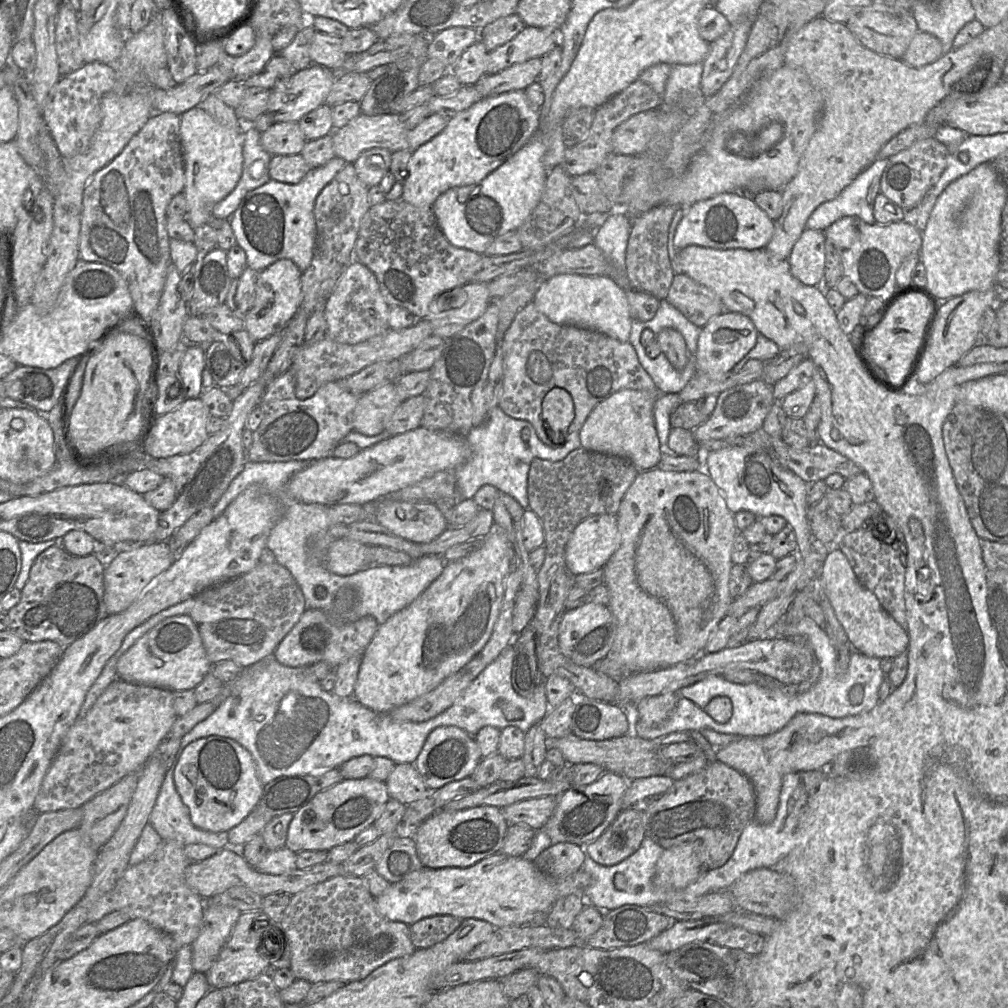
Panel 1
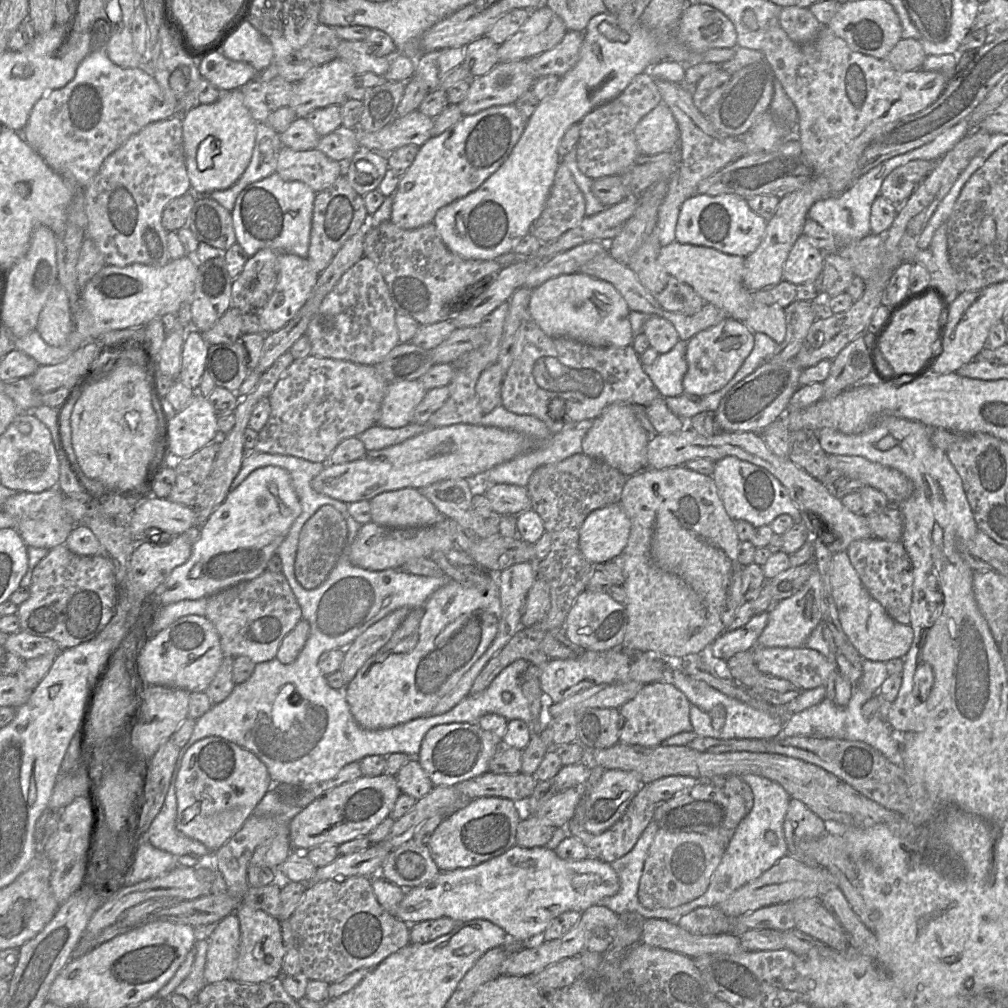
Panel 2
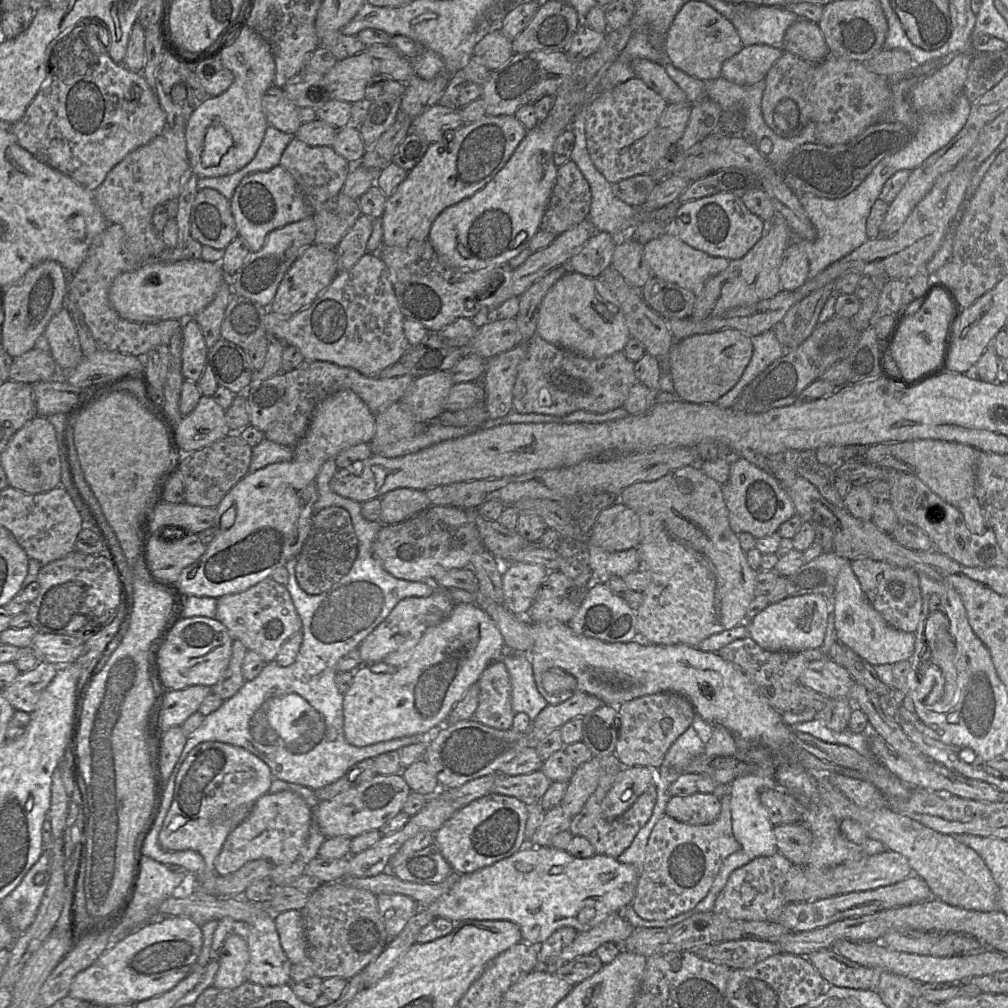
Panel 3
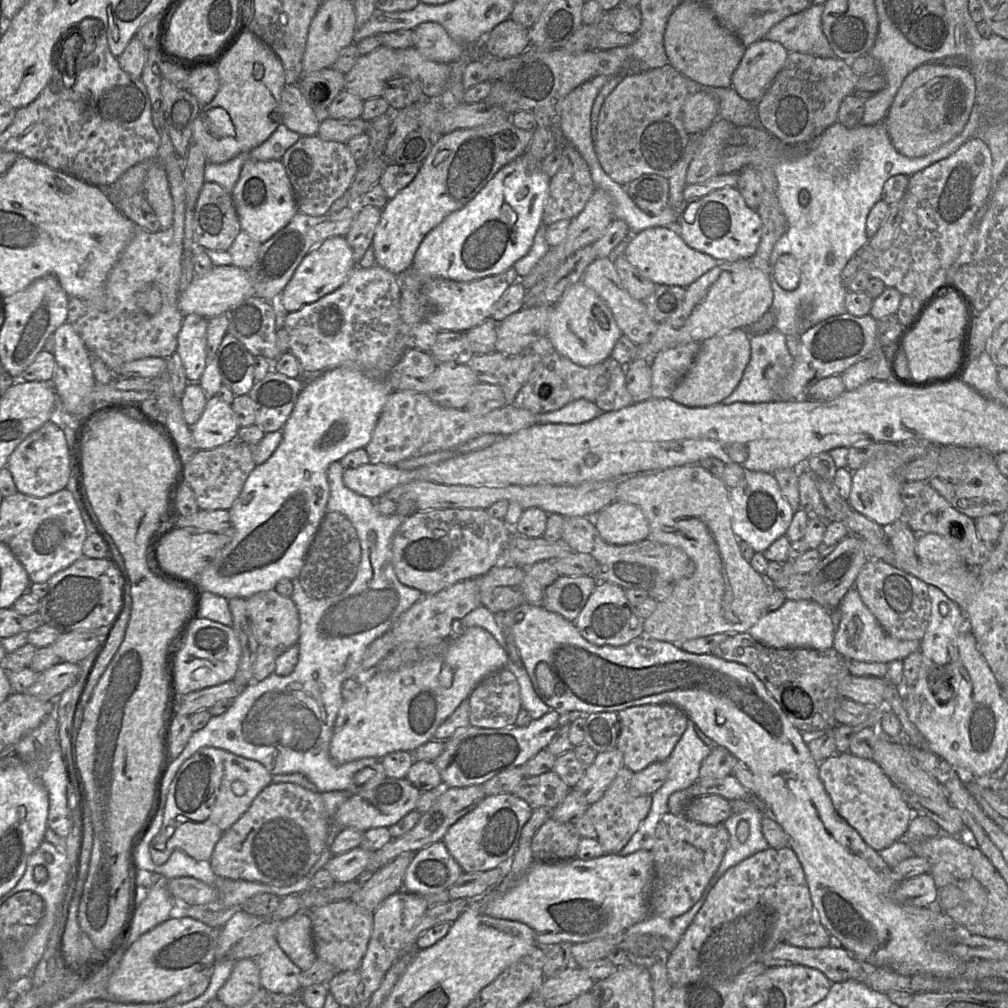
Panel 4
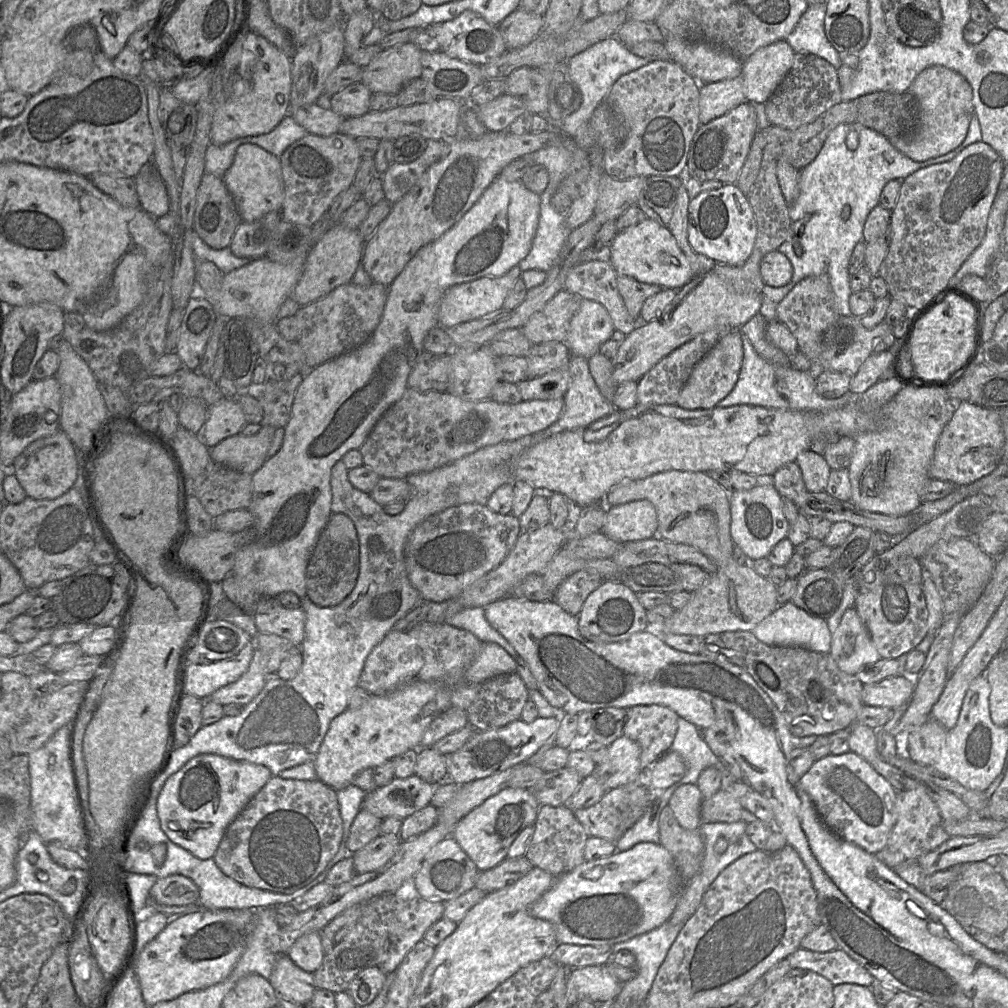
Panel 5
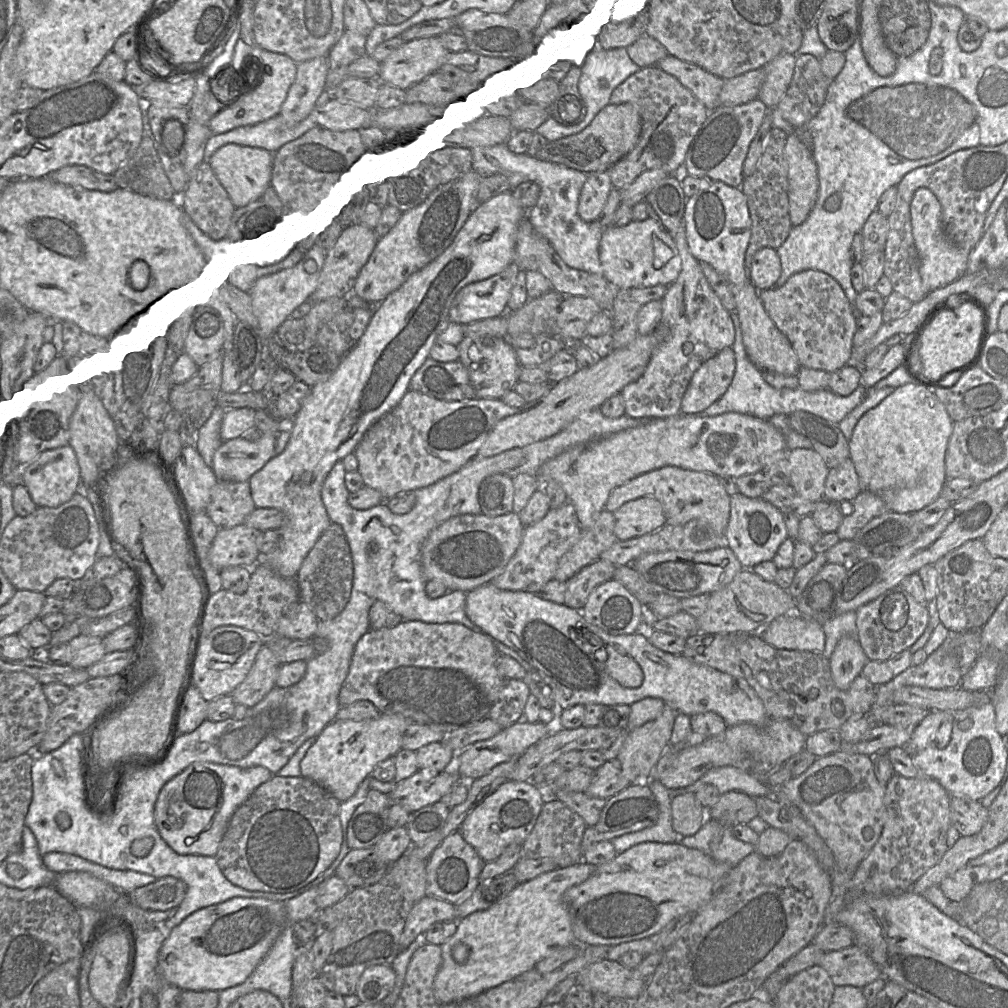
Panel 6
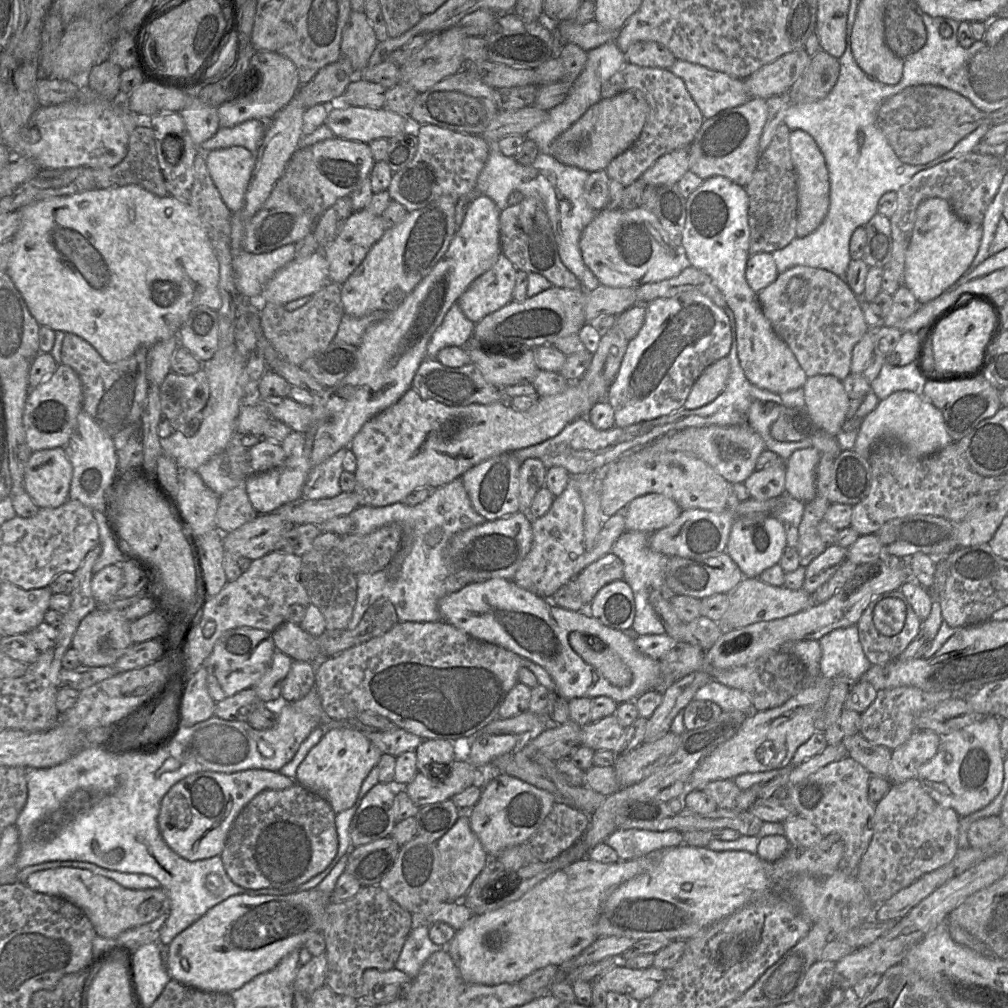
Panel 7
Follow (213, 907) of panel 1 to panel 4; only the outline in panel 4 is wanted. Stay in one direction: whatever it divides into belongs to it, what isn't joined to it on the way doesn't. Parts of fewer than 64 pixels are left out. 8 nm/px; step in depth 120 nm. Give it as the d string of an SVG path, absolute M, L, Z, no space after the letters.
M244 958L235 962L217 998L226 1006L240 1007L247 1004L261 989L260 970L256 960Z

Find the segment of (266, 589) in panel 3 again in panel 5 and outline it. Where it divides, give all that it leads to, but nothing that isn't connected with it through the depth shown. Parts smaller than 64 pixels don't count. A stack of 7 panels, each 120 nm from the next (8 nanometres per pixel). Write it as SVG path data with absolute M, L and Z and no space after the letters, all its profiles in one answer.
M260 597L257 601L254 622L259 633L281 636L300 646L305 635L306 615L302 607L287 609L276 597Z

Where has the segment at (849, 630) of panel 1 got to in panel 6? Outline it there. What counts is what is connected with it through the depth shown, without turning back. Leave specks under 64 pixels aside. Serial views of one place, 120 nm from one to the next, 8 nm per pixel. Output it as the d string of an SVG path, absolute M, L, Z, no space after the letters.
M849 636L838 641L829 660L834 684L840 690L847 690L868 662L859 641Z

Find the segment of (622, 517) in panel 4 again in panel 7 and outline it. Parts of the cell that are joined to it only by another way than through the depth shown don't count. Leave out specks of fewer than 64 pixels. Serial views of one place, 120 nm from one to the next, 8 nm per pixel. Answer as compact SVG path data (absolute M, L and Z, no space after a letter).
M658 493L639 496L623 509L625 531L652 534L670 525L682 512L675 501Z

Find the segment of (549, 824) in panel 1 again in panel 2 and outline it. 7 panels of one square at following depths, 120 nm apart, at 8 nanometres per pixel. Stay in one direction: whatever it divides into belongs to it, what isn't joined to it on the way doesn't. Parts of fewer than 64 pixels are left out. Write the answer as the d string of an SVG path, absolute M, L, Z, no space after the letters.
M620 769L605 770L598 782L586 791L572 820L577 820L582 828L592 834L602 833L623 816L642 786L642 780L636 772Z

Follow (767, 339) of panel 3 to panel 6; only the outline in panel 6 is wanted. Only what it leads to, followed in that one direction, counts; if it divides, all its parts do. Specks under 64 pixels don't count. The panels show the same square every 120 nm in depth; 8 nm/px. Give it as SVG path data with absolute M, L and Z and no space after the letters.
M736 310L730 311L730 317L734 324L735 329L735 340L732 345L732 349L735 354L735 373L732 379L731 384L729 385L727 391L712 405L710 405L706 410L704 410L702 413L697 413L702 416L717 416L728 412L736 412L740 414L747 414L751 415L763 420L768 420L775 414L784 414L789 415L790 413L793 413L795 411L805 411L809 412L811 414L814 414L816 416L819 416L833 424L839 424L855 407L857 407L862 400L864 399L868 389L866 389L864 386L859 385L856 390L851 393L849 396L839 396L829 389L822 389L818 391L813 392L807 392L802 390L801 388L796 389L790 389L790 388L781 388L776 389L769 385L763 378L762 372L759 371L749 360L742 340L742 332L740 327L740 321L736 314Z

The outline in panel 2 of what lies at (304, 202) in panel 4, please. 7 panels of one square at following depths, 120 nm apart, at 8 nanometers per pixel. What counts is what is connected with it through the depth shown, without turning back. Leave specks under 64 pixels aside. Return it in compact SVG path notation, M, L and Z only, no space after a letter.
M282 147L276 172L286 181L300 181L316 193L330 187L342 174L338 161L318 149L295 151Z

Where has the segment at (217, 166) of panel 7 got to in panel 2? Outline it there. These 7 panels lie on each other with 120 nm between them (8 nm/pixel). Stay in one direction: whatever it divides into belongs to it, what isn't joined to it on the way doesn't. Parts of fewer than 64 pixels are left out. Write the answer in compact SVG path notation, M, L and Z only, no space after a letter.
M277 172L248 185L231 212L236 241L249 257L264 248L308 257L316 195L305 183L286 181Z

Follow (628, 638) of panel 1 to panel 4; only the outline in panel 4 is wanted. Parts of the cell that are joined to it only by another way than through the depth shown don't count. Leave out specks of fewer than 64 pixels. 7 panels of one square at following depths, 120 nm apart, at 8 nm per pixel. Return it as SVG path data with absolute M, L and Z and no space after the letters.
M699 464L676 466L654 473L640 473L631 477L627 481L620 483L616 489L615 500L630 503L638 506L649 523L649 536L646 539L668 544L683 550L694 562L695 570L689 577L684 577L673 584L672 594L662 602L659 602L655 611L644 619L644 635L662 642L669 642L679 647L679 644L686 640L691 640L703 636L721 634L727 632L745 633L766 613L768 613L769 594L772 589L770 583L758 574L741 555L739 539L735 536L731 528L731 506L729 500L729 490L724 482L715 478Z

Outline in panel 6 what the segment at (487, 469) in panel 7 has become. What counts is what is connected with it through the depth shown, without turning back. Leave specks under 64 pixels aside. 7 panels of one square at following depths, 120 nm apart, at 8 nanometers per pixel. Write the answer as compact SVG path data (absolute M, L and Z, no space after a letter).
M493 474L482 481L478 491L478 500L484 515L494 517L513 511L512 479L504 474Z

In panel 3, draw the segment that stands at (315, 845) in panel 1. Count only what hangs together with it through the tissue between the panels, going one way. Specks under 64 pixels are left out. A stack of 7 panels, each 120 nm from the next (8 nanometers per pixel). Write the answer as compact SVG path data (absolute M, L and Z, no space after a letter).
M376 775L371 780L344 791L331 799L319 801L313 808L313 818L326 838L354 838L365 832L379 830L403 810L411 790L402 775Z

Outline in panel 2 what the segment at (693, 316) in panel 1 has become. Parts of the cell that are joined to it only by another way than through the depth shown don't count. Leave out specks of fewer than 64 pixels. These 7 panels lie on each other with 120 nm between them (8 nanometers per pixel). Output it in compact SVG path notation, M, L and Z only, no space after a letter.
M671 276L666 287L655 295L655 299L664 309L683 315L696 314L707 303L690 285Z

